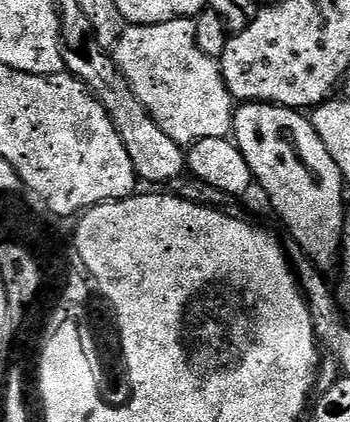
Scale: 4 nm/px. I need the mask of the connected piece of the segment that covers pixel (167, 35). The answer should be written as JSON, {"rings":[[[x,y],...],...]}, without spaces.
{"rings":[[[178,17],[156,25],[128,24],[121,39],[115,44],[113,56],[125,79],[133,87],[137,99],[141,99],[149,116],[157,123],[157,127],[161,127],[161,131],[165,131],[165,135],[169,135],[169,139],[181,146],[190,147],[196,141],[228,136],[229,94],[227,84],[223,82],[223,70],[216,58],[206,57],[201,47],[197,47],[197,27],[192,18]]]}

